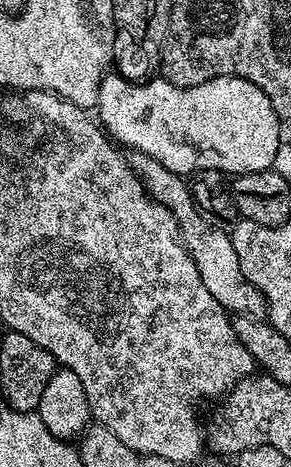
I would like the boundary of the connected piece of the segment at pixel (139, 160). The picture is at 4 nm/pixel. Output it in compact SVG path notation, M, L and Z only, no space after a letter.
M129 151L126 159L137 176L143 180L144 189L148 191L149 196L170 210L180 231L180 240L186 246L190 258L194 258L198 274L202 274L202 283L206 285L206 290L210 290L210 294L214 294L224 311L236 316L263 317L266 312L264 295L248 281L246 274L242 274L242 266L238 266L238 254L234 250L231 235L227 231L223 232L220 229L223 227L207 220L199 212L196 203L192 201L192 191L189 190L185 177L166 170L166 166L162 166L144 152Z

